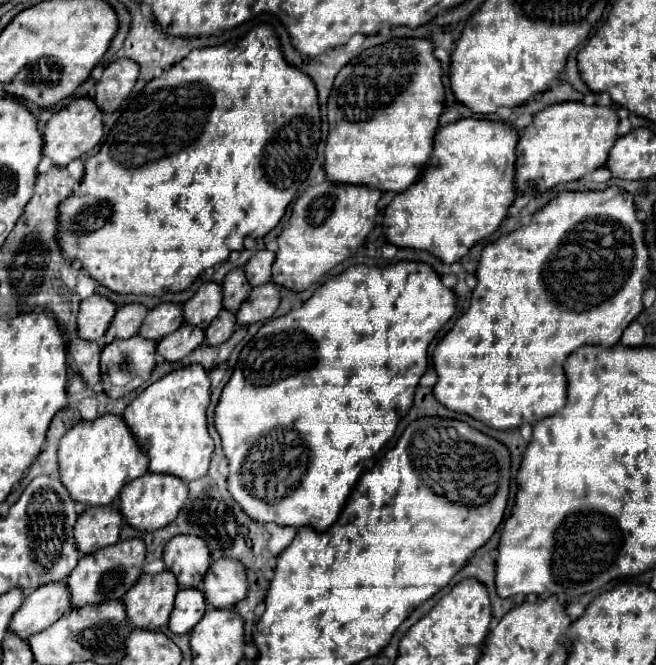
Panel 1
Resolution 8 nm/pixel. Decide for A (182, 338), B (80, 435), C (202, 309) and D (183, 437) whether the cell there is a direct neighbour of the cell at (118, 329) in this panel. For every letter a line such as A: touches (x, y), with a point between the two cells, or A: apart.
A: apart
B: apart
C: apart
D: apart

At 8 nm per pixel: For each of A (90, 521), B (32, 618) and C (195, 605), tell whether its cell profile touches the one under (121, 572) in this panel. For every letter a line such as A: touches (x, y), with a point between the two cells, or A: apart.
A: touches (100, 549)
B: touches (68, 595)
C: apart

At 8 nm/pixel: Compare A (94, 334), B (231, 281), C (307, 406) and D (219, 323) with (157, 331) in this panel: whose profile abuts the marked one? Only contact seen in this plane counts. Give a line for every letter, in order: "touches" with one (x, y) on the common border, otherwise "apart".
A: apart
B: apart
C: apart
D: apart

